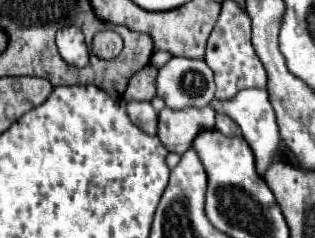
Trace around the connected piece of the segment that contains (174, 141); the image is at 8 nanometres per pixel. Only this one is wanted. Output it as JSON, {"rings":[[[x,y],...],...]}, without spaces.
{"rings":[[[190,107],[190,109],[168,109],[158,113],[158,137],[170,153],[182,155],[192,147],[194,137],[200,131],[214,129],[214,109]]]}

